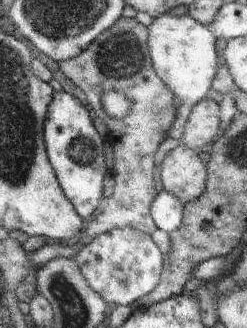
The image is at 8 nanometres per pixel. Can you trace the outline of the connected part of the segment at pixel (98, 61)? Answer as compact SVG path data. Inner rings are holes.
M122 16L112 27L100 34L96 41L93 41L92 45L89 45L88 49L82 51L77 58L60 63L61 71L85 92L90 107L107 123L112 133L115 154L112 173L116 179L116 185L114 193L105 201L104 211L82 233L80 239L83 240L83 245L80 246L76 243L68 248L62 243L47 244L33 253L28 253L30 265L41 267L54 258L65 256L67 253L70 256L75 256L77 251L81 251L99 235L112 231L114 228L132 228L147 234L156 233L156 225L154 225L155 221L152 216L153 201L157 197L156 187L154 187L154 175L152 175L154 155L156 155L156 149L160 147L160 143L166 139L168 131L171 131L170 125L173 125L174 117L177 117L177 115L176 109L174 109L173 91L161 79L161 76L156 75L149 54L148 35L148 27L138 22L136 18ZM114 90L126 93L131 101L130 113L121 120L118 118L114 119L109 113L106 113L102 101L104 93Z

